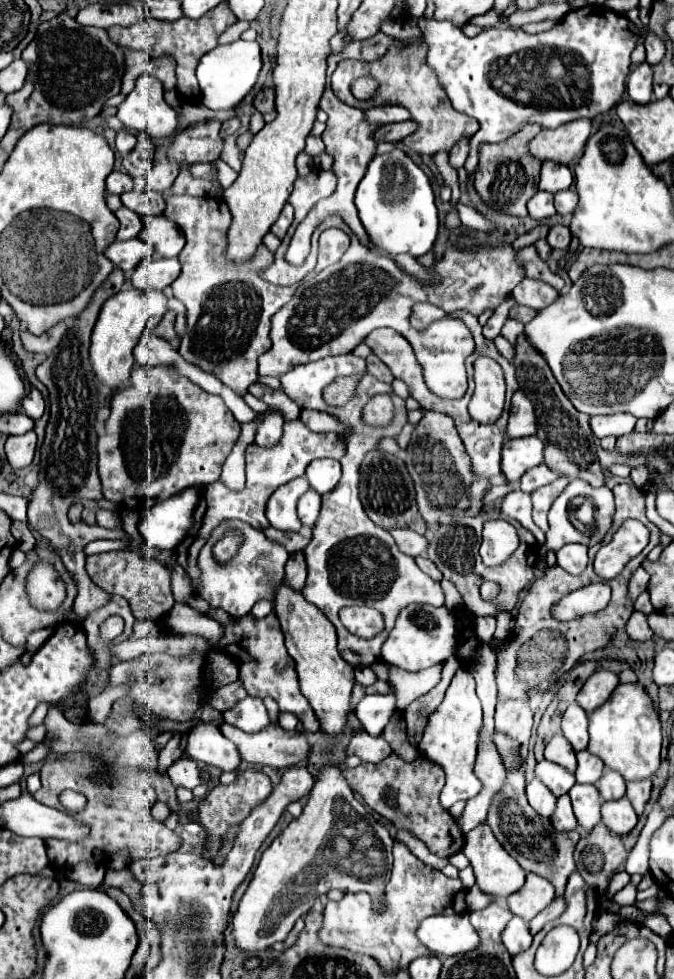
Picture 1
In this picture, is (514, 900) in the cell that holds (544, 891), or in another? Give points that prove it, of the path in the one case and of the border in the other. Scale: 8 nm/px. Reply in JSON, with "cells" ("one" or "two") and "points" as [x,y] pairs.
{"cells":"one","points":[[529,897]]}

